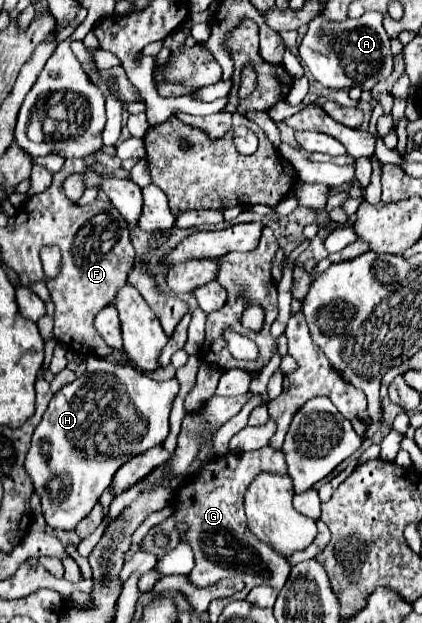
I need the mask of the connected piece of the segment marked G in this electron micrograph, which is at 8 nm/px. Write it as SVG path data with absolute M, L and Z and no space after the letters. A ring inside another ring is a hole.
M265 446L255 452L243 452L241 456L229 454L227 458L217 458L213 476L207 480L193 480L189 486L193 488L181 488L175 496L175 516L171 516L167 522L161 522L159 526L173 528L177 522L185 522L189 526L187 530L187 542L193 548L195 554L195 568L191 570L191 582L197 586L211 586L217 580L223 580L227 576L241 576L245 580L245 588L235 594L237 598L245 598L251 588L269 584L275 590L281 590L289 576L289 564L285 556L279 556L271 546L263 542L249 542L257 540L247 524L245 524L245 510L243 510L243 494L251 480L259 472L277 472L285 474L285 456L283 452L275 452L275 448ZM235 544L241 544L241 548L235 548ZM253 544L253 546L249 546Z

